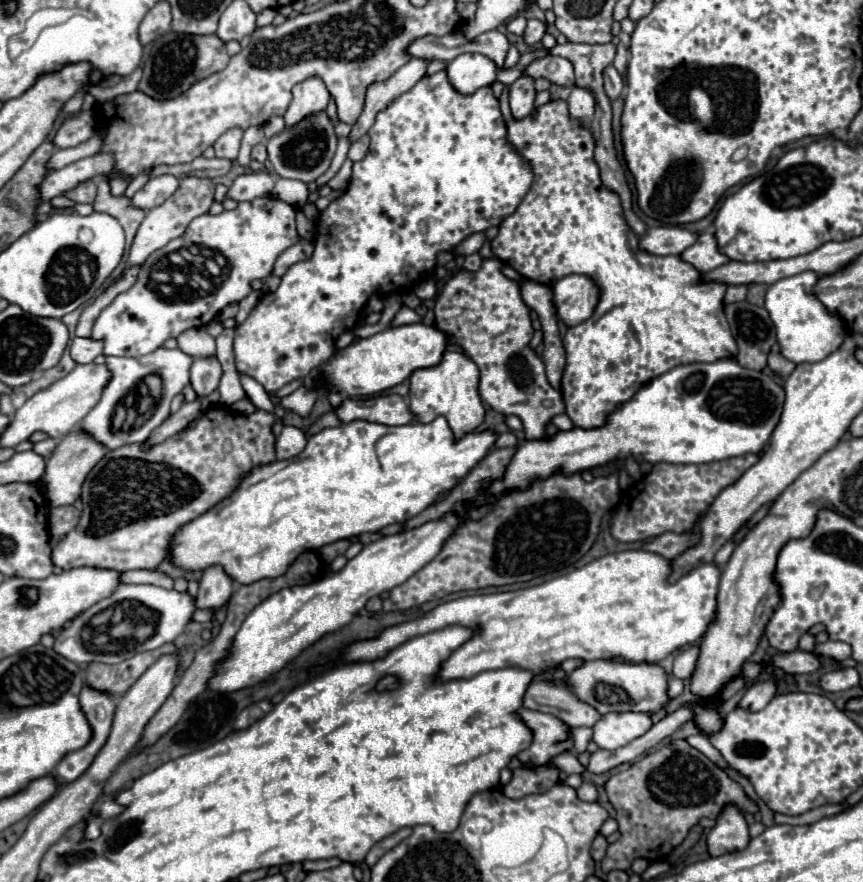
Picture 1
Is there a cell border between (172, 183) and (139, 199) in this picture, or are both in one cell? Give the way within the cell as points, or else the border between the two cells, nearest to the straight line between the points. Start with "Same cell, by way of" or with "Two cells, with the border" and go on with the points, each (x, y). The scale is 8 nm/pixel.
Same cell, by way of (153, 189)

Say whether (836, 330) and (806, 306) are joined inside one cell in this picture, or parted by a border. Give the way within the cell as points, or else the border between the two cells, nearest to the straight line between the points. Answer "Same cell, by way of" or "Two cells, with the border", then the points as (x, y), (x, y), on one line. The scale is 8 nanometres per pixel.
Same cell, by way of (823, 319)

